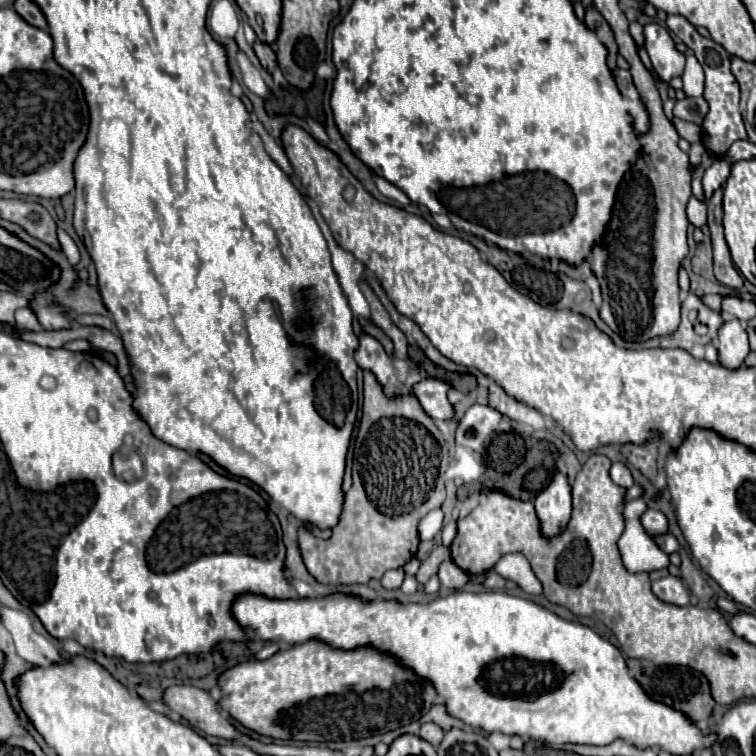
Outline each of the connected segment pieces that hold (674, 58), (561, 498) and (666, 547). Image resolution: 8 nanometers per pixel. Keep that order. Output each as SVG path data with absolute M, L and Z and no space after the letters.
M656 22L644 26L645 50L663 80L681 76L685 68L685 54L679 52L669 30Z
M557 472L551 484L535 498L535 512L545 538L555 538L567 528L571 518L571 488L561 472Z
M657 534L657 536L653 536L653 540L657 542L657 546L663 550L663 552L667 552L667 554L673 554L673 552L677 552L679 550L679 542L675 540L675 536L673 534Z

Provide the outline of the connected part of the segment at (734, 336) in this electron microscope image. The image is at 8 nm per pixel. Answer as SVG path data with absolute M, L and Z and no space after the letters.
M727 318L727 324L723 324L723 328L719 330L715 344L719 352L719 364L729 370L741 368L743 360L751 352L747 334L743 332L743 322L737 318Z

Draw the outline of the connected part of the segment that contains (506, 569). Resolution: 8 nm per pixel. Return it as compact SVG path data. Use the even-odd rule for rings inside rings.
M523 554L503 556L503 560L499 560L493 570L499 572L505 580L513 580L527 594L541 594L541 582L537 580L535 572L531 570L531 564Z

